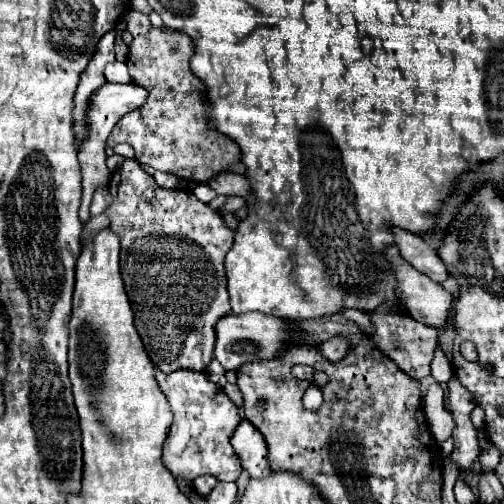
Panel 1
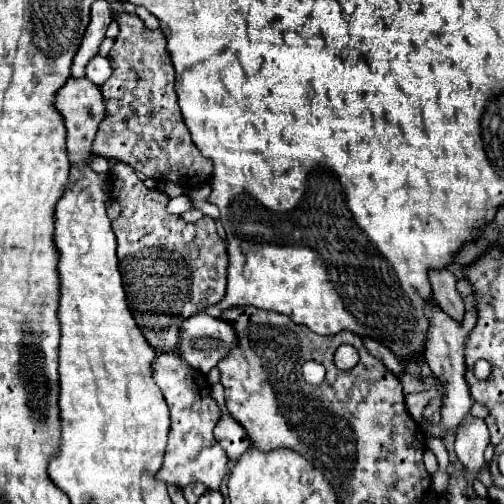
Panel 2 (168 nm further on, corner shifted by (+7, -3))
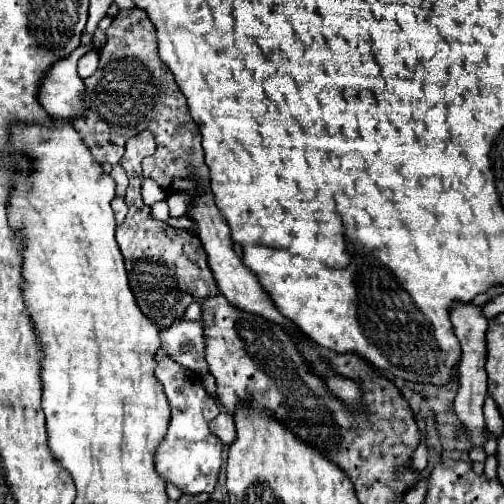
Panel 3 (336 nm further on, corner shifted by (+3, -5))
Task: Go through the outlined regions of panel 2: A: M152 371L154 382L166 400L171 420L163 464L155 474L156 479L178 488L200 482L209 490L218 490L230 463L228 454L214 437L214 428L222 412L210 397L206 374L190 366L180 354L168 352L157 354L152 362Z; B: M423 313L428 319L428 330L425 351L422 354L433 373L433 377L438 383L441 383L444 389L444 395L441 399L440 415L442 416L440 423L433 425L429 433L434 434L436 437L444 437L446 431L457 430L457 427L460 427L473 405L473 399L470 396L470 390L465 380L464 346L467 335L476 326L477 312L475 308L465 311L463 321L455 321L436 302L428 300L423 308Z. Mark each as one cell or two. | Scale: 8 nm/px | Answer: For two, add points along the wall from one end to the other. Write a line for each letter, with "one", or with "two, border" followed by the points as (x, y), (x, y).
A: one
B: one

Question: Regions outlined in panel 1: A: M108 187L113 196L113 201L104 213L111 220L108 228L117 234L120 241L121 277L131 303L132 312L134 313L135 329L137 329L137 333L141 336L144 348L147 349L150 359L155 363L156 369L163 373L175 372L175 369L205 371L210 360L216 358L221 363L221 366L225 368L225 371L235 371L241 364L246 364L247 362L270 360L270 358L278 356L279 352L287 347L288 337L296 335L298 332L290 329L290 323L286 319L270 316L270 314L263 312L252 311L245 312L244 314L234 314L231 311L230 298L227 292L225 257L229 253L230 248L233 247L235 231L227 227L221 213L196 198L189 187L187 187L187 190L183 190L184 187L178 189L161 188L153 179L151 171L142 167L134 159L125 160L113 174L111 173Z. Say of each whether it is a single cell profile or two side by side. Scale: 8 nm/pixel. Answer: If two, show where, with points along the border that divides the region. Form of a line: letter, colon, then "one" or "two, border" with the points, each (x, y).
A: two, border (231, 313), (223, 315), (214, 324), (215, 339), (211, 349), (214, 357)

